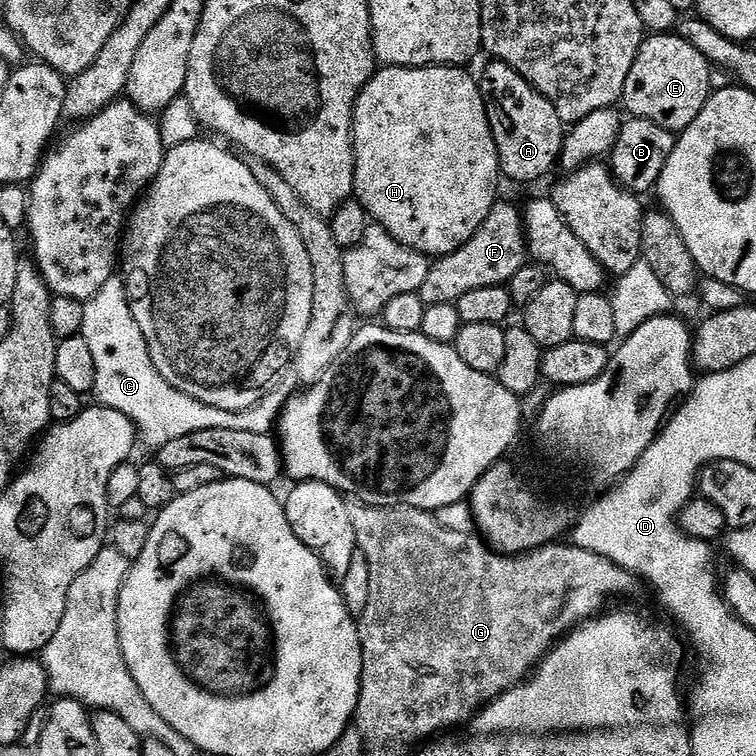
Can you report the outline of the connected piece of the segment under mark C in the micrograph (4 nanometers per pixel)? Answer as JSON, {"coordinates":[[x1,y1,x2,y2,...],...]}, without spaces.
{"coordinates":[[113,274,106,282,106,286,102,286,102,290,98,290,98,294,94,294,86,301,80,335,86,338,86,343,94,353,94,370,96,371,94,396,100,399,97,401,103,407,118,410,122,414,126,414,126,418,135,422,138,440,143,447,145,444,152,450,158,450,162,446,166,446,166,442,174,442,174,438,183,438,186,434,194,434,194,430,250,430,251,432,271,433,277,427,277,409,257,406,241,412,227,412,206,406,202,402,190,398,190,394,182,394,182,390,170,386,170,382,166,382,166,378,162,378,162,374,158,374,158,370,150,358,146,338,138,326,138,322,134,322,134,314,128,305,123,275]]}

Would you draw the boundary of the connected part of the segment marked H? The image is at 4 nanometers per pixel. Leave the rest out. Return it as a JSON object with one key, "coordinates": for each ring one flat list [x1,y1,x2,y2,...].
{"coordinates":[[384,66,369,80,367,86,356,99,356,109,352,115,352,149,356,155,355,199,367,210,369,217,379,227,385,228,402,246,412,248,429,258,451,256,453,252,463,248,470,238,486,222,490,210,498,202,496,183,502,180,500,171,500,155,494,142,492,127,488,121,488,111,484,100,480,97,480,86,475,75,460,66,433,66,430,68,393,68]]}

